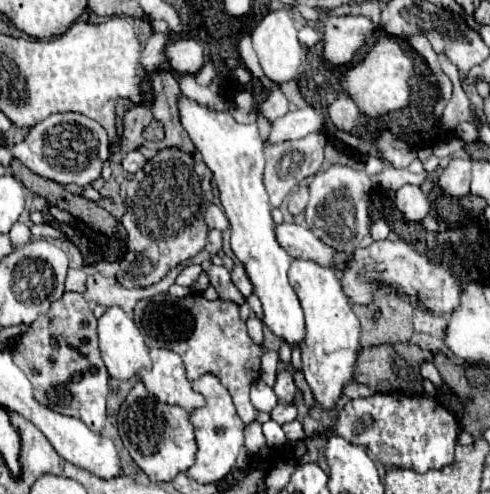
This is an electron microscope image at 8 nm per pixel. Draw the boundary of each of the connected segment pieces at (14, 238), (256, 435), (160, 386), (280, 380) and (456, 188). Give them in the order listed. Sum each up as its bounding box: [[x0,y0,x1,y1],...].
[[9,222,31,246],[245,422,265,454],[141,350,205,412],[273,366,297,400],[439,158,471,198]]

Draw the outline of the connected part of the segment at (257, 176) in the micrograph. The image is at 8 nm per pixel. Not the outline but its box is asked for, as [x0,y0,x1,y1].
[177,94,305,344]

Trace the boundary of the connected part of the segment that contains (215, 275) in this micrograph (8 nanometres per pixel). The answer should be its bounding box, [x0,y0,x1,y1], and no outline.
[209,264,243,304]

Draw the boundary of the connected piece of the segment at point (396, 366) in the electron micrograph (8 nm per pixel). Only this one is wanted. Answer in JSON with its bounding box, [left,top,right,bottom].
[353,344,425,394]

